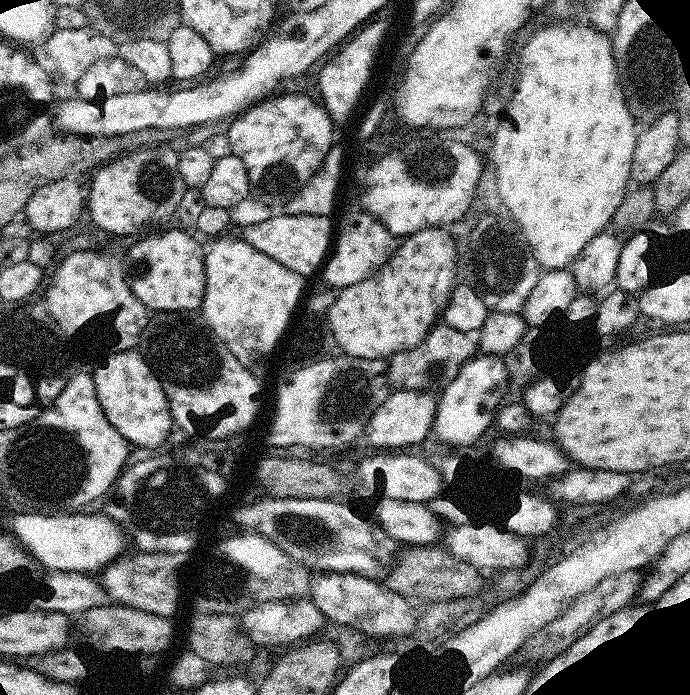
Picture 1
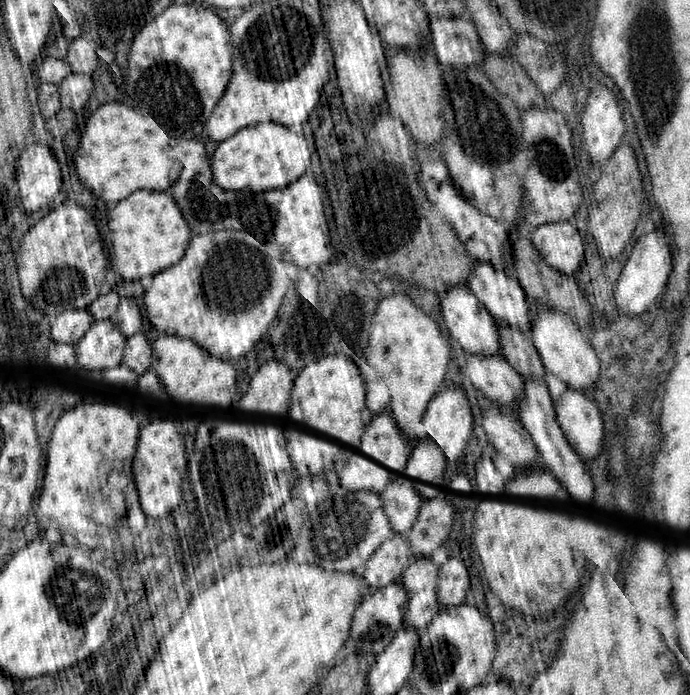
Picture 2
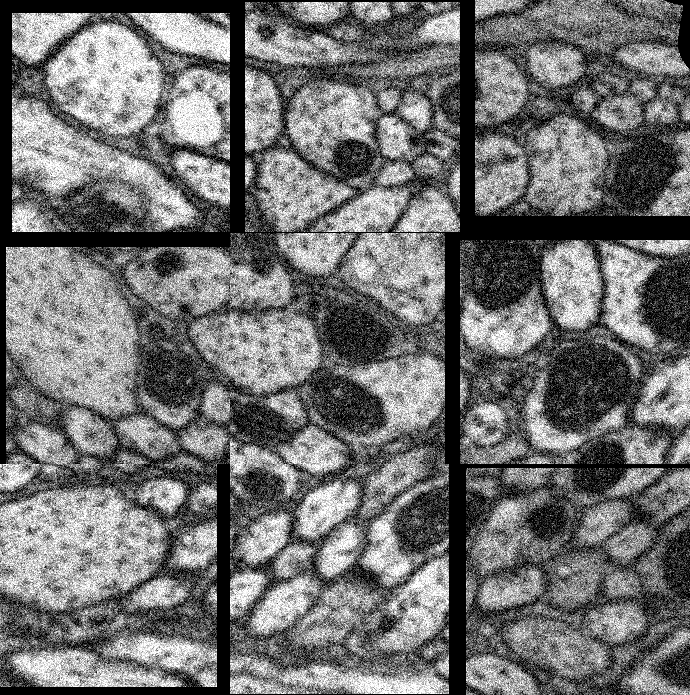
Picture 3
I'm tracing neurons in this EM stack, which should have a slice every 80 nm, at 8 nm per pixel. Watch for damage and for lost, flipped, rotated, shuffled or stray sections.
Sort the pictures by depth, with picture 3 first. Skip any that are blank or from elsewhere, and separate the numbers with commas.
3, 1, 2

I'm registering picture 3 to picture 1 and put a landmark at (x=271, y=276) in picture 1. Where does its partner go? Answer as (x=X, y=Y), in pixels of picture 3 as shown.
(x=370, y=238)

